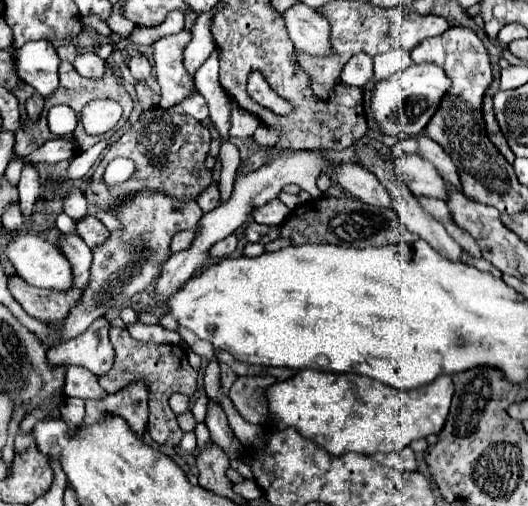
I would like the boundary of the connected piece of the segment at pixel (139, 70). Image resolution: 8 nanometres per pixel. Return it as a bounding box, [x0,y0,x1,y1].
[129,56,151,82]

